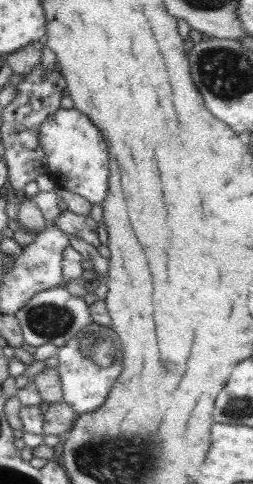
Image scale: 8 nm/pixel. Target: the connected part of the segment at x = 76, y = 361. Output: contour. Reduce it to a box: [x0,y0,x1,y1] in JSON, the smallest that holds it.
[56,322,123,415]

